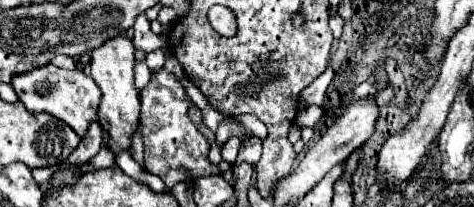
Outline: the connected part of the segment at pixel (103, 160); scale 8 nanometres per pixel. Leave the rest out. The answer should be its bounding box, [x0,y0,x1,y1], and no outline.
[91,149,115,169]

